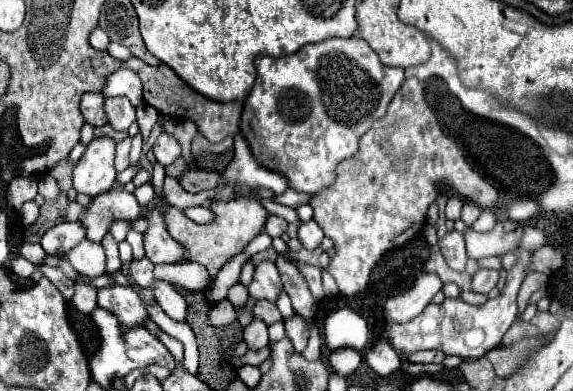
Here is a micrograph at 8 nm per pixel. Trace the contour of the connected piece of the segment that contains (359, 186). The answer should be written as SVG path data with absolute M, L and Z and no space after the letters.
M410 78L402 84L392 100L388 114L380 118L360 140L360 150L344 160L336 170L336 182L320 190L320 194L310 196L310 206L314 208L314 220L322 230L346 230L346 242L336 244L336 256L330 260L330 274L334 276L342 294L352 296L364 290L370 282L370 272L374 264L390 250L404 246L408 240L416 236L426 226L426 212L430 204L436 200L436 188L440 184L454 186L464 198L472 200L480 208L490 208L498 200L498 192L492 184L488 184L480 172L467 160L459 145L448 138L432 108L424 100L424 88L416 78Z

